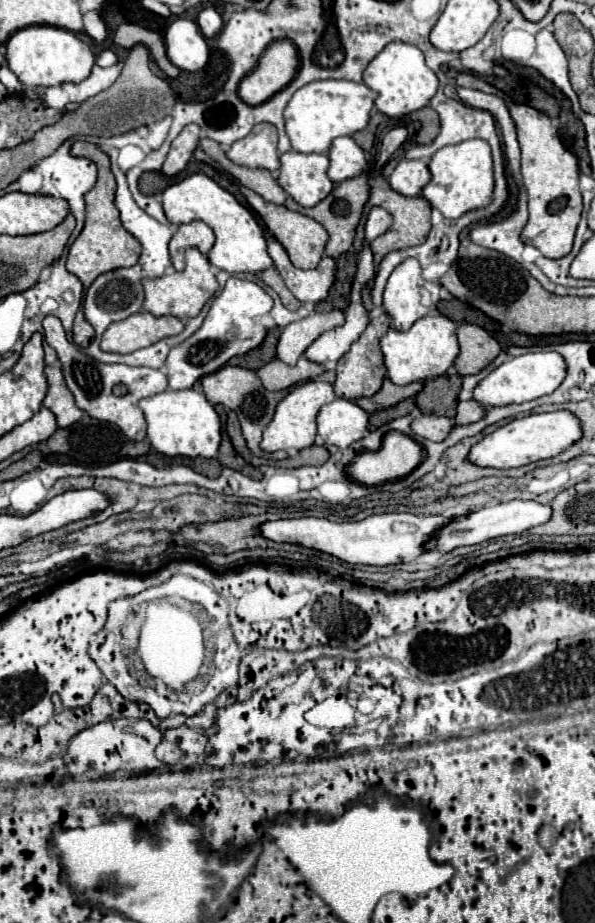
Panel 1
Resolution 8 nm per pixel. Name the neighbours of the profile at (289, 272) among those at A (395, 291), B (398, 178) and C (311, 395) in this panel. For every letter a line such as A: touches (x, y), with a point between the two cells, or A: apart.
A: apart
B: apart
C: apart

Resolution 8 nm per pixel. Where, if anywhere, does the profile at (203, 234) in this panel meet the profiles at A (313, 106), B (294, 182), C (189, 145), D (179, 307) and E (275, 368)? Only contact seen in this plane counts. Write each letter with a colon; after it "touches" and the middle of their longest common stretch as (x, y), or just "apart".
A: apart
B: apart
C: apart
D: touches (185, 257)
E: apart

